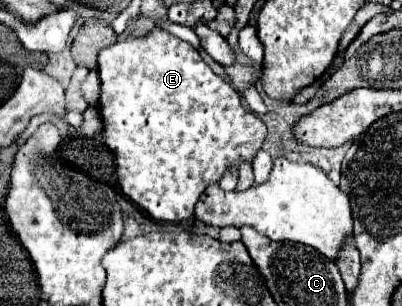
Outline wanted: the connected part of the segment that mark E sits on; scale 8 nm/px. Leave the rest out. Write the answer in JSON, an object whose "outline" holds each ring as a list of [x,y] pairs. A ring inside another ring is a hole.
{"outline":[[[154,27],[146,37],[124,39],[124,41],[118,41],[118,43],[102,49],[100,55],[98,55],[98,73],[100,73],[100,81],[102,81],[102,87],[100,87],[100,115],[104,119],[102,137],[104,137],[104,143],[110,147],[110,151],[114,153],[120,187],[122,187],[124,195],[128,199],[132,199],[132,203],[142,207],[154,221],[172,221],[172,223],[176,223],[176,221],[192,217],[194,215],[194,205],[200,199],[200,195],[204,193],[206,185],[220,181],[220,177],[226,173],[226,167],[230,163],[234,163],[238,167],[238,163],[242,159],[252,161],[256,151],[262,147],[262,141],[266,137],[266,125],[252,111],[246,111],[242,107],[240,95],[236,93],[236,89],[230,83],[226,83],[224,79],[220,79],[216,73],[212,73],[212,69],[202,61],[202,57],[198,55],[198,51],[190,43],[186,43],[186,41],[182,41],[178,37],[172,37],[164,29]]]}

